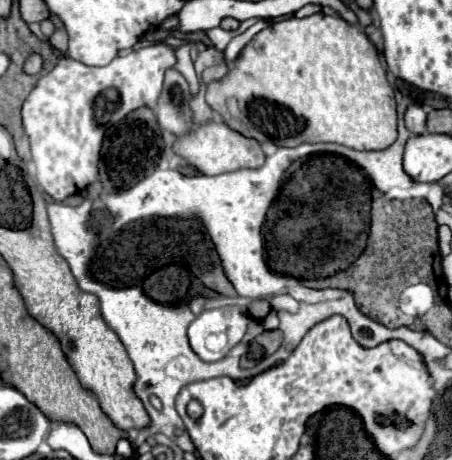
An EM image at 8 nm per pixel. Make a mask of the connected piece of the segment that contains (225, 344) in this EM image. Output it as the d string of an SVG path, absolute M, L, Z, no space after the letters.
M238 306L204 310L188 328L190 348L200 360L216 362L244 338L248 322L244 308Z

